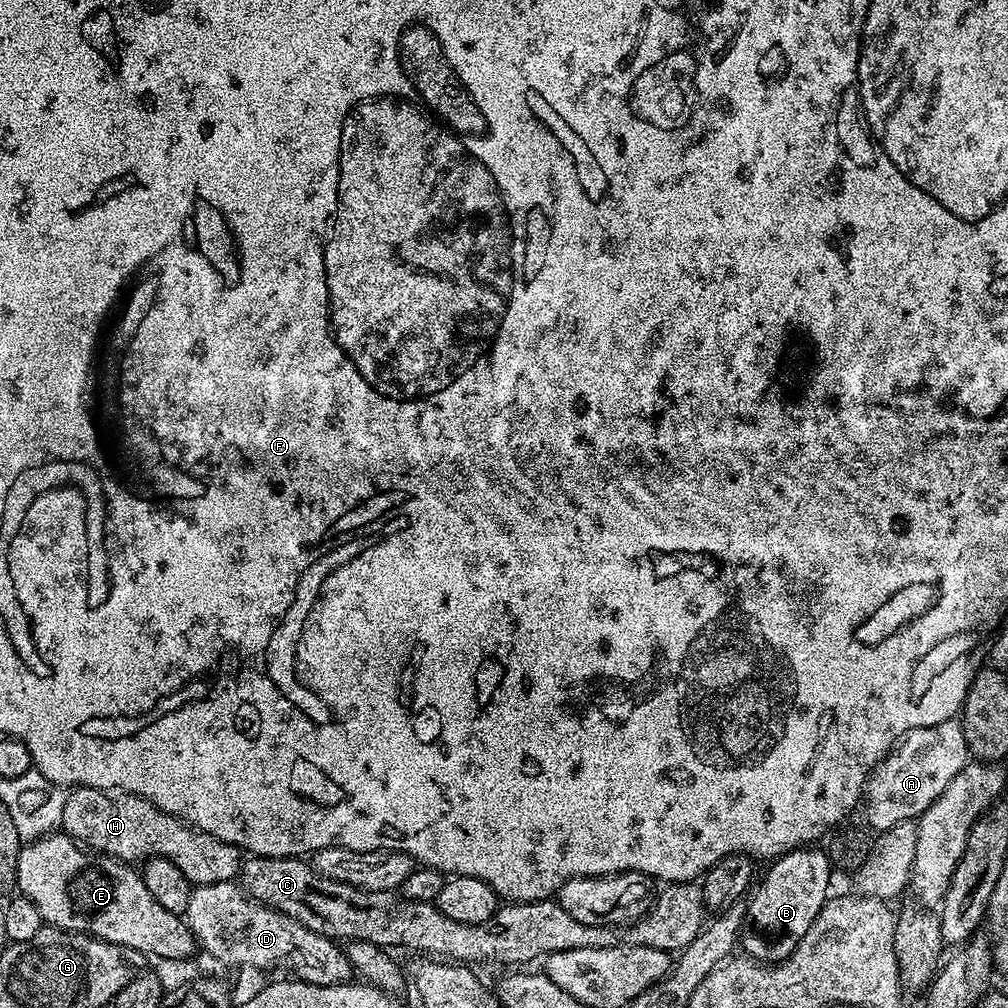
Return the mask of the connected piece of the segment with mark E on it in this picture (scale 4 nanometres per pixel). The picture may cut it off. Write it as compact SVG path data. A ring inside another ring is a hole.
M49 834L21 847L16 859L16 888L19 895L34 902L45 925L61 928L63 932L84 932L99 940L117 944L119 948L129 949L133 953L145 952L160 960L184 960L192 951L197 951L196 938L187 923L177 913L154 902L150 890L146 890L140 881L139 871L131 863L89 850L67 834Z

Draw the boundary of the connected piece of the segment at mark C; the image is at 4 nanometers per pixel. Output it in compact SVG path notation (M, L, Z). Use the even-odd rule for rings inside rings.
M249 855L240 865L238 877L239 887L243 888L251 900L256 900L275 912L294 918L302 926L314 930L319 936L327 936L330 940L347 942L350 940L365 940L379 944L381 948L417 948L417 953L429 954L434 958L447 958L469 966L477 966L483 960L494 960L506 966L528 966L531 960L561 952L562 950L586 950L587 948L614 948L620 945L646 946L654 950L662 950L676 954L695 940L706 925L706 909L704 907L704 889L699 883L670 885L661 887L660 897L651 901L650 907L639 920L620 927L607 924L606 926L586 926L586 922L578 922L571 914L566 914L562 906L552 898L546 900L526 900L523 902L508 902L497 907L496 913L486 922L467 924L454 922L454 918L446 918L435 903L427 904L417 900L408 900L396 892L379 892L378 890L362 890L358 886L346 886L346 882L334 882L325 876L319 876L312 869L311 863L300 858L287 856L254 856Z

